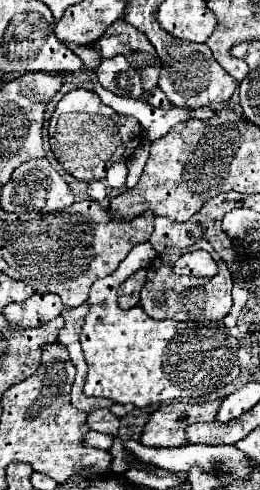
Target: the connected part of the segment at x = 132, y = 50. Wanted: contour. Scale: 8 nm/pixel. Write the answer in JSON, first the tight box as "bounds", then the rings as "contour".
{"bounds":[90,19,162,101],"contour":[[[118,19],[112,27],[106,29],[104,37],[94,41],[90,47],[96,49],[102,55],[102,59],[114,57],[118,53],[122,53],[128,59],[128,63],[136,69],[136,73],[142,79],[142,87],[144,87],[142,101],[148,99],[146,93],[156,89],[162,65],[152,43],[140,31],[136,31],[136,27]]]}

